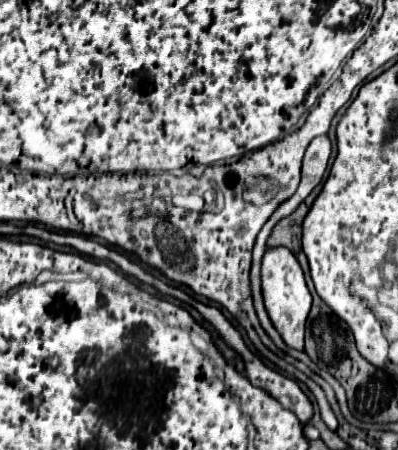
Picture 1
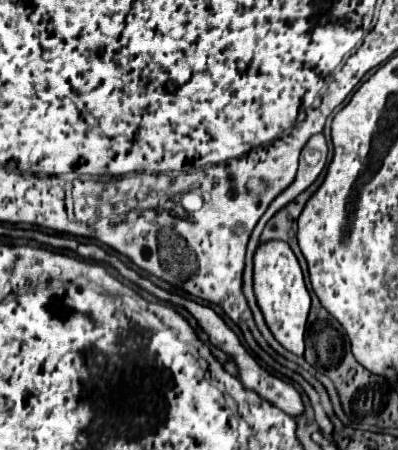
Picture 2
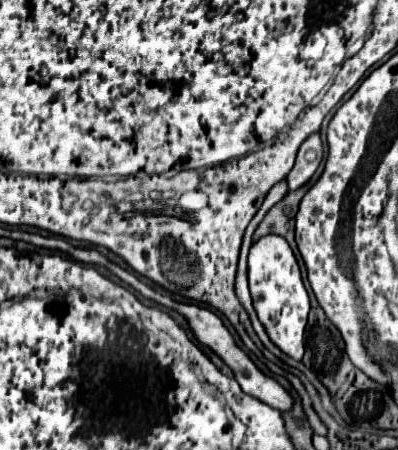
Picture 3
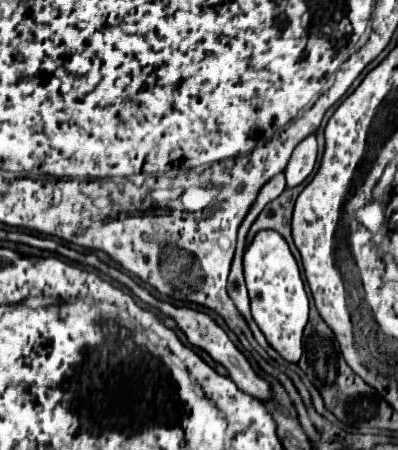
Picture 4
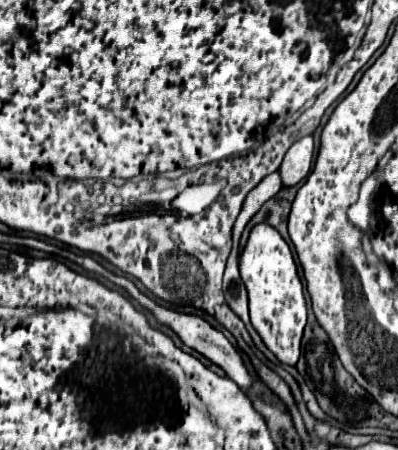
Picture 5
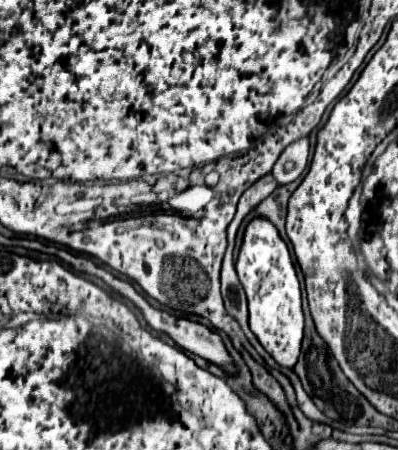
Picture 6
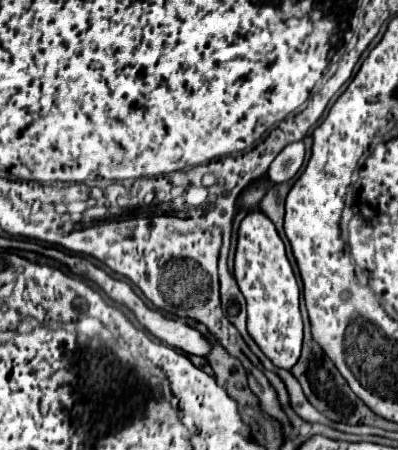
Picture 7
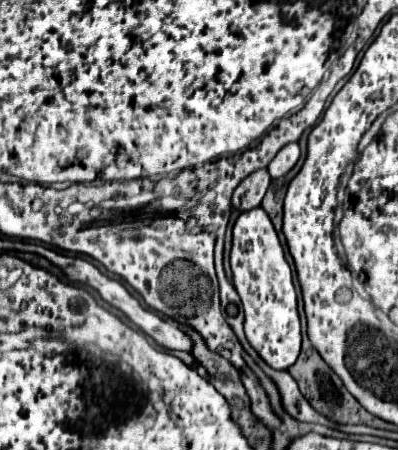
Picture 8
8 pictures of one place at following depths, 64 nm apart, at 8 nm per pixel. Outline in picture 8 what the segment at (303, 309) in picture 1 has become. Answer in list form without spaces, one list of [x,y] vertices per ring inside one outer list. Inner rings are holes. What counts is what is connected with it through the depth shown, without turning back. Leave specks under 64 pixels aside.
[[[254,208],[238,216],[234,224],[230,266],[232,282],[244,304],[246,338],[274,370],[288,370],[296,362],[302,342],[296,288],[278,234],[262,208]]]

